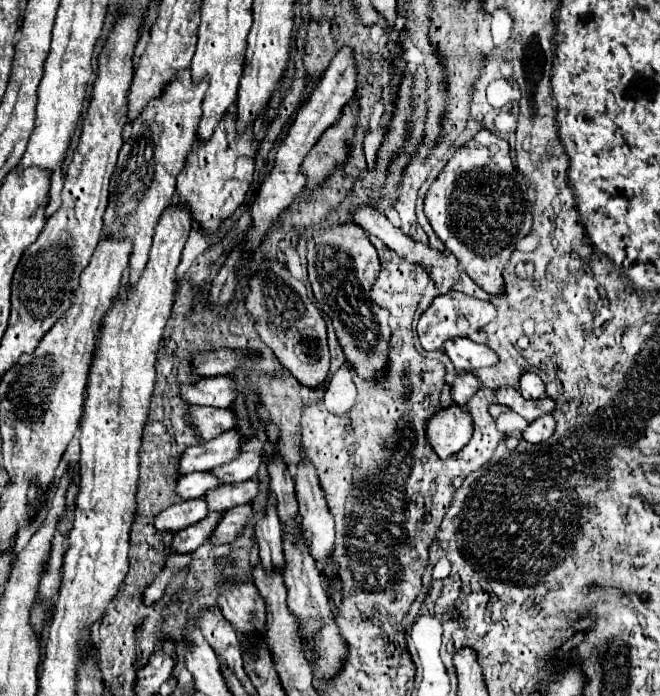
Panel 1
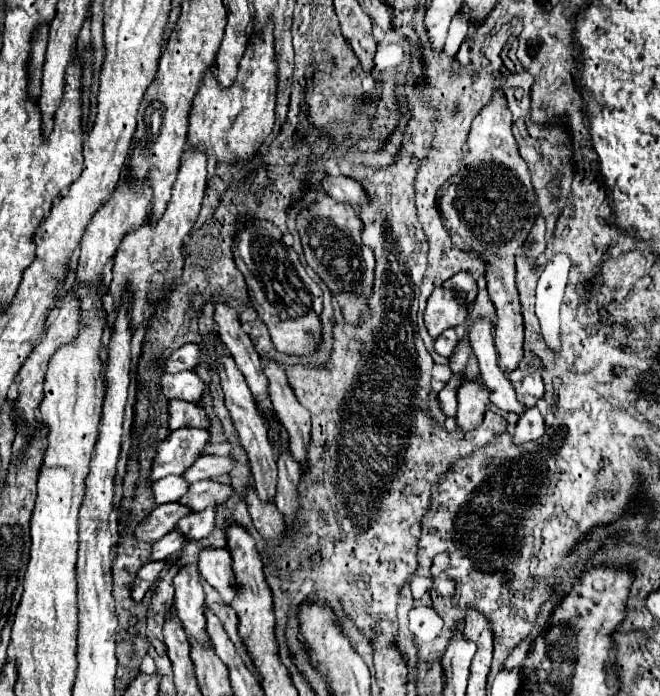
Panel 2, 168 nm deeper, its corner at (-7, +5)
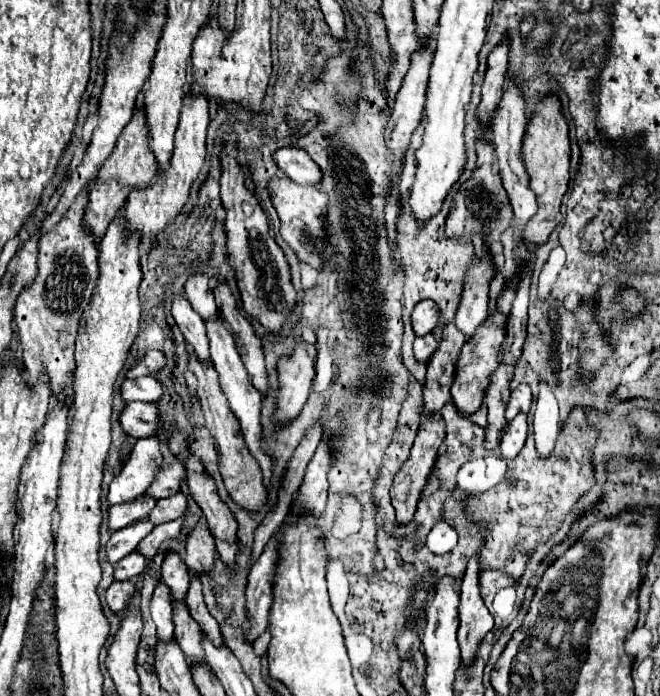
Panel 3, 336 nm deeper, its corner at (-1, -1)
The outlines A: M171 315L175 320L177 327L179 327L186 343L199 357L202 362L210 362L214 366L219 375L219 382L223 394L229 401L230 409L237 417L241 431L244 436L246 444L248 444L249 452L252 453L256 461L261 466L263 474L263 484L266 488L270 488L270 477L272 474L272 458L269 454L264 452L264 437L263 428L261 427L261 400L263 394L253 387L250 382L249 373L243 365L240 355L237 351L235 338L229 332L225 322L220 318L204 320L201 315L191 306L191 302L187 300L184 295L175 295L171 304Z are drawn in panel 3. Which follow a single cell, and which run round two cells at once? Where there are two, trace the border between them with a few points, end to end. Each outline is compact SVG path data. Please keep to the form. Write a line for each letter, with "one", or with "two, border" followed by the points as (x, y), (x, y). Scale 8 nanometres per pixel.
A: two, border (204, 320), (203, 324), (208, 340), (208, 352), (211, 362)

